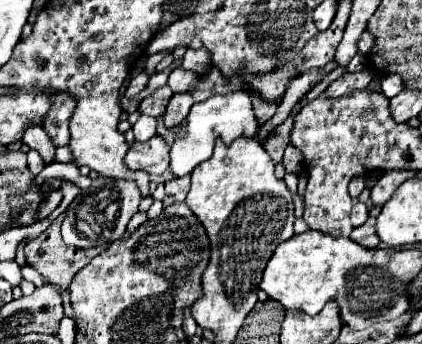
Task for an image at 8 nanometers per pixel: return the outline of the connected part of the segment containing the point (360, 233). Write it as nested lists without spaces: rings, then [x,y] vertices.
[[[369,217],[361,227],[353,229],[351,233],[351,239],[361,243],[363,247],[379,247],[381,245],[381,239],[377,237],[377,231],[375,231],[375,217]]]

